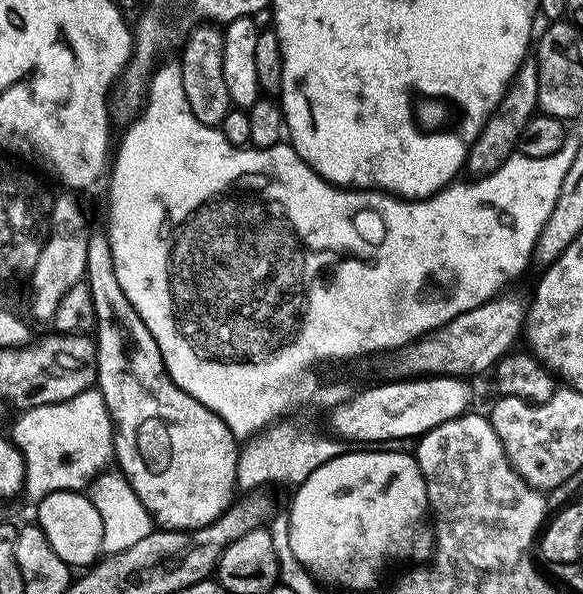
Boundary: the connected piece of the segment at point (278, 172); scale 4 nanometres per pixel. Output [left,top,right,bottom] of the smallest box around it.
[108,65,563,418]

